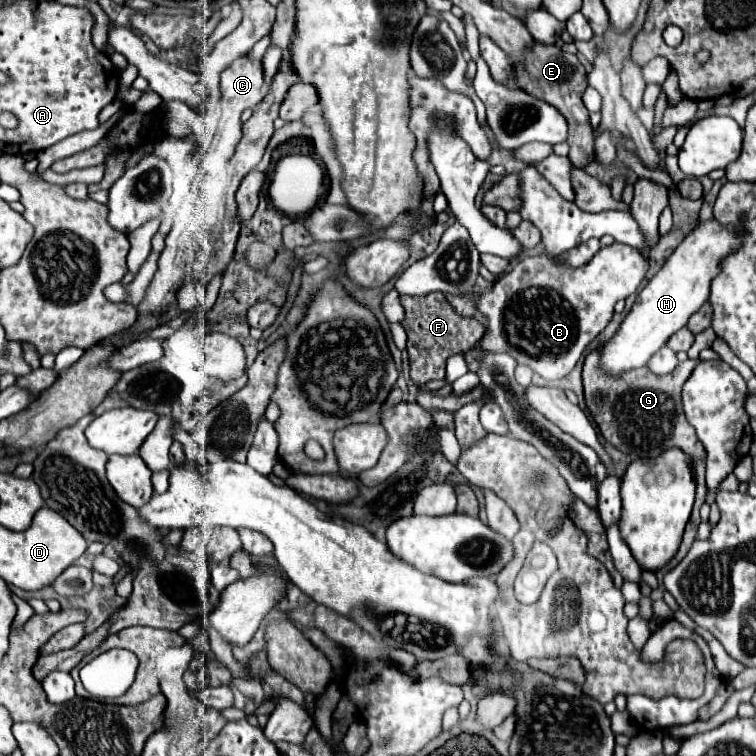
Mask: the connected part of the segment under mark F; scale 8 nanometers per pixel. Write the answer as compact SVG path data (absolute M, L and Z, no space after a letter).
M433 292L427 296L399 296L401 306L405 308L405 320L401 322L407 330L407 352L411 358L411 378L419 386L429 380L445 378L445 360L453 354L461 354L469 350L483 338L485 326L475 320L457 314L441 292Z

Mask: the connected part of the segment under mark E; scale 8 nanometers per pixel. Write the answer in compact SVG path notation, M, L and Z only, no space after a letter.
M533 42L525 48L525 58L519 64L511 66L515 84L527 94L555 106L569 124L569 158L577 168L587 166L593 158L593 128L589 124L589 112L583 104L583 92L587 88L587 72L575 54L569 54L557 44L541 44Z

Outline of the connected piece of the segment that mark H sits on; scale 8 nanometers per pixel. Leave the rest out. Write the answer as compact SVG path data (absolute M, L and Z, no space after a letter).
M715 220L699 222L699 226L695 226L695 230L689 232L667 258L663 268L637 294L631 312L625 316L615 336L601 348L599 368L609 378L619 380L625 372L647 366L649 358L707 302L711 280L719 272L719 262L735 250L735 246L739 246L739 230L719 226Z

